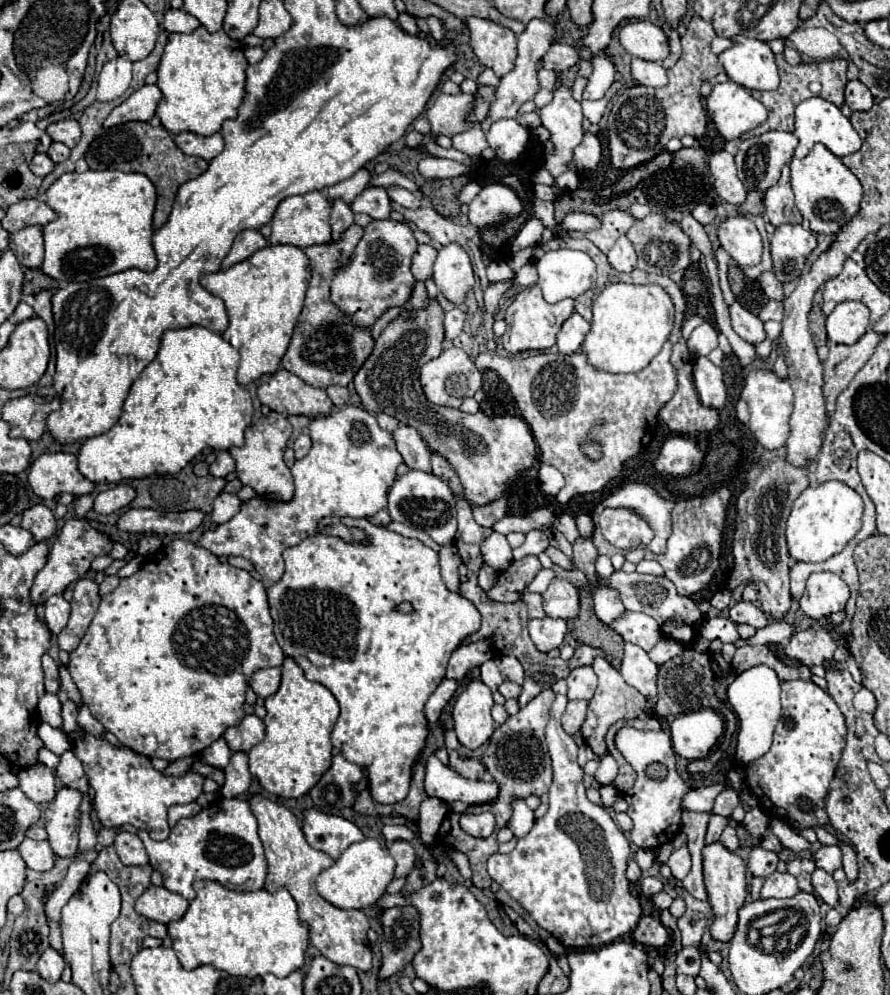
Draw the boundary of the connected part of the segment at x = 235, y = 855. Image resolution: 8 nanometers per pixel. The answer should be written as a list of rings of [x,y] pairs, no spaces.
[[[223,798],[211,806],[205,806],[199,814],[181,818],[163,842],[151,840],[145,830],[137,830],[137,836],[147,848],[149,864],[153,870],[161,872],[163,886],[185,900],[193,900],[195,880],[213,880],[237,892],[261,890],[265,884],[267,860],[257,834],[257,820],[247,800]]]

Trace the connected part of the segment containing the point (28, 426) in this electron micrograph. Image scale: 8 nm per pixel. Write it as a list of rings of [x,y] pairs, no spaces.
[[[39,388],[23,398],[9,400],[3,406],[1,418],[11,424],[13,438],[39,440],[47,426],[49,412],[59,410],[59,396],[55,388]]]

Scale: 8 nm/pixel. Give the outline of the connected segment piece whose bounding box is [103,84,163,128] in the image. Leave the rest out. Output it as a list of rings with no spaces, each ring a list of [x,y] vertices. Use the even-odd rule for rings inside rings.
[[[145,84],[139,90],[135,90],[125,102],[121,102],[119,106],[115,106],[115,110],[107,116],[105,120],[105,128],[109,126],[117,126],[123,122],[131,122],[131,120],[141,120],[141,122],[149,122],[155,116],[157,104],[161,100],[161,90],[157,84]]]

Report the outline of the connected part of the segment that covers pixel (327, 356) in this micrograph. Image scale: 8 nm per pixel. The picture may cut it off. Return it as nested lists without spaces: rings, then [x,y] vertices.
[[[353,224],[349,230],[345,230],[345,234],[341,236],[339,242],[305,248],[305,254],[311,260],[311,282],[309,282],[305,306],[297,320],[295,332],[291,336],[289,350],[281,358],[281,366],[315,388],[327,388],[331,384],[347,386],[353,380],[355,372],[363,366],[365,358],[371,354],[373,344],[375,344],[369,328],[365,328],[365,330],[355,328],[351,318],[345,316],[329,300],[329,282],[333,280],[337,268],[349,260],[357,242],[361,240],[361,236],[363,236],[363,228]]]

